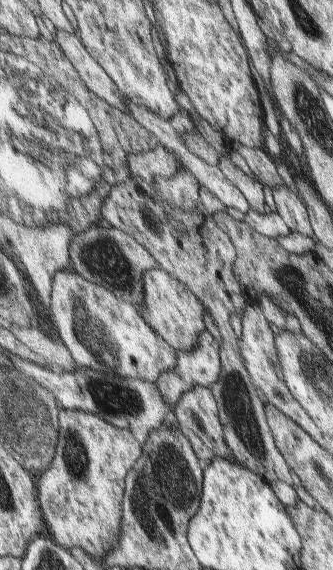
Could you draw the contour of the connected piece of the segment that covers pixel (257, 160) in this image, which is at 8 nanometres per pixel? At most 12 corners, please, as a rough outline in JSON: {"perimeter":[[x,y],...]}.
{"perimeter":[[231,144],[261,185],[284,183],[266,151]]}

